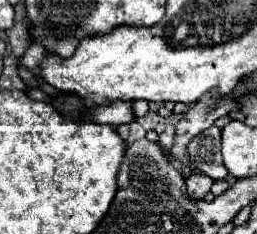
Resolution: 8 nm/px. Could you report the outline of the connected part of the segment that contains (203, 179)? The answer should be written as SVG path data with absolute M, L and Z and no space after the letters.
M202 172L190 174L190 176L186 178L186 192L188 192L188 196L194 198L194 200L204 200L204 196L206 196L206 194L210 192L210 188L212 188L212 182L214 182L214 180L210 180L208 176L204 176Z

